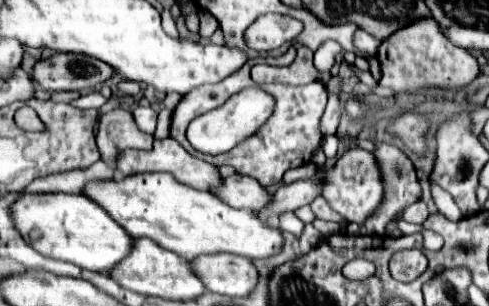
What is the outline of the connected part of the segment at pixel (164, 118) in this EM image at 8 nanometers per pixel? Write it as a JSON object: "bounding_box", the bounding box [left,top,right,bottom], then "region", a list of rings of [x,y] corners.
{"bounding_box":[155,109,171,139],"region":[[[163,109],[159,113],[159,123],[157,123],[157,131],[155,131],[155,137],[163,139],[169,135],[169,125],[171,125],[171,111],[169,109]]]}

